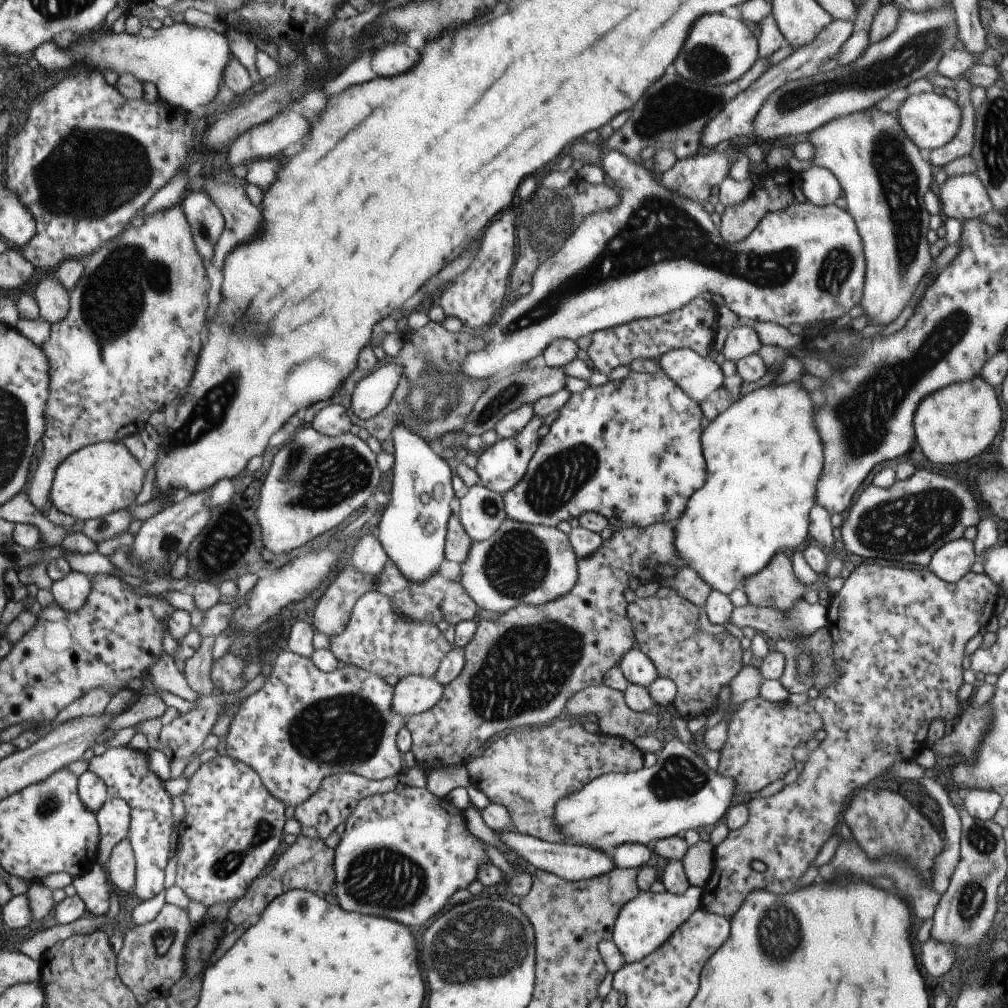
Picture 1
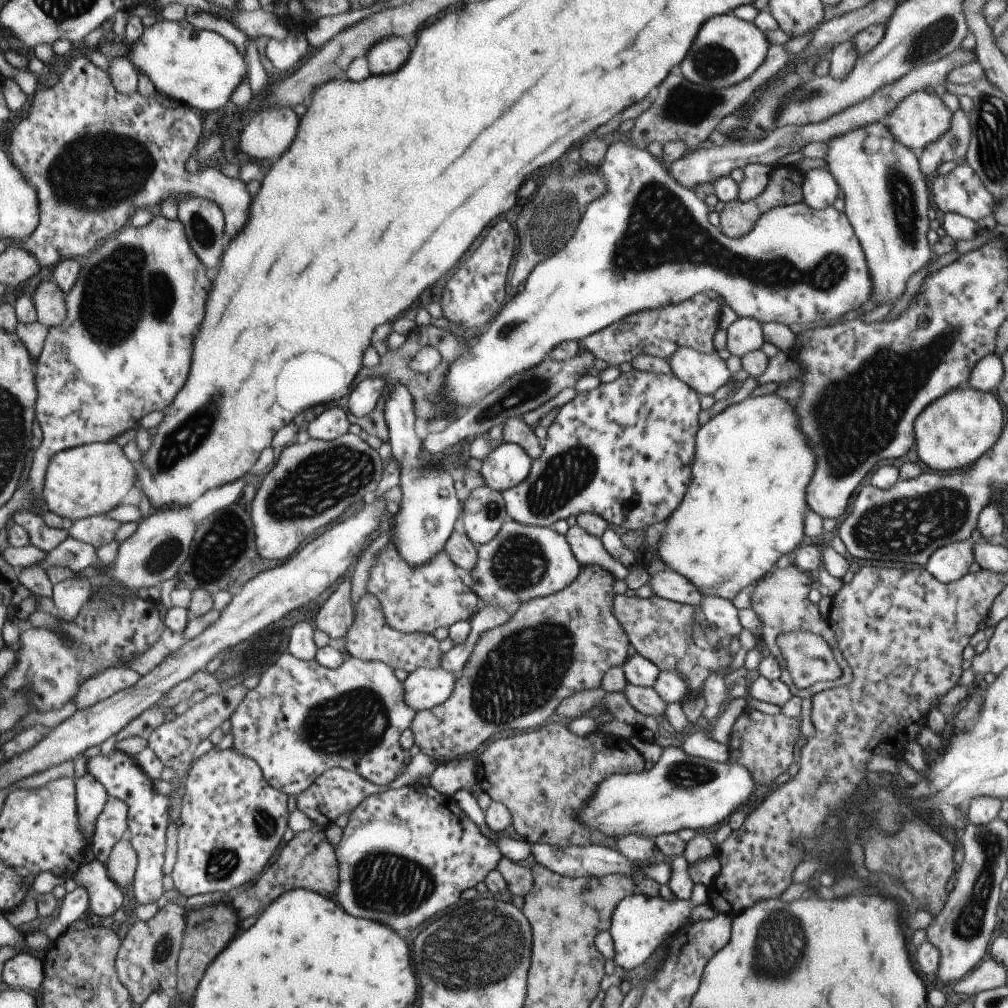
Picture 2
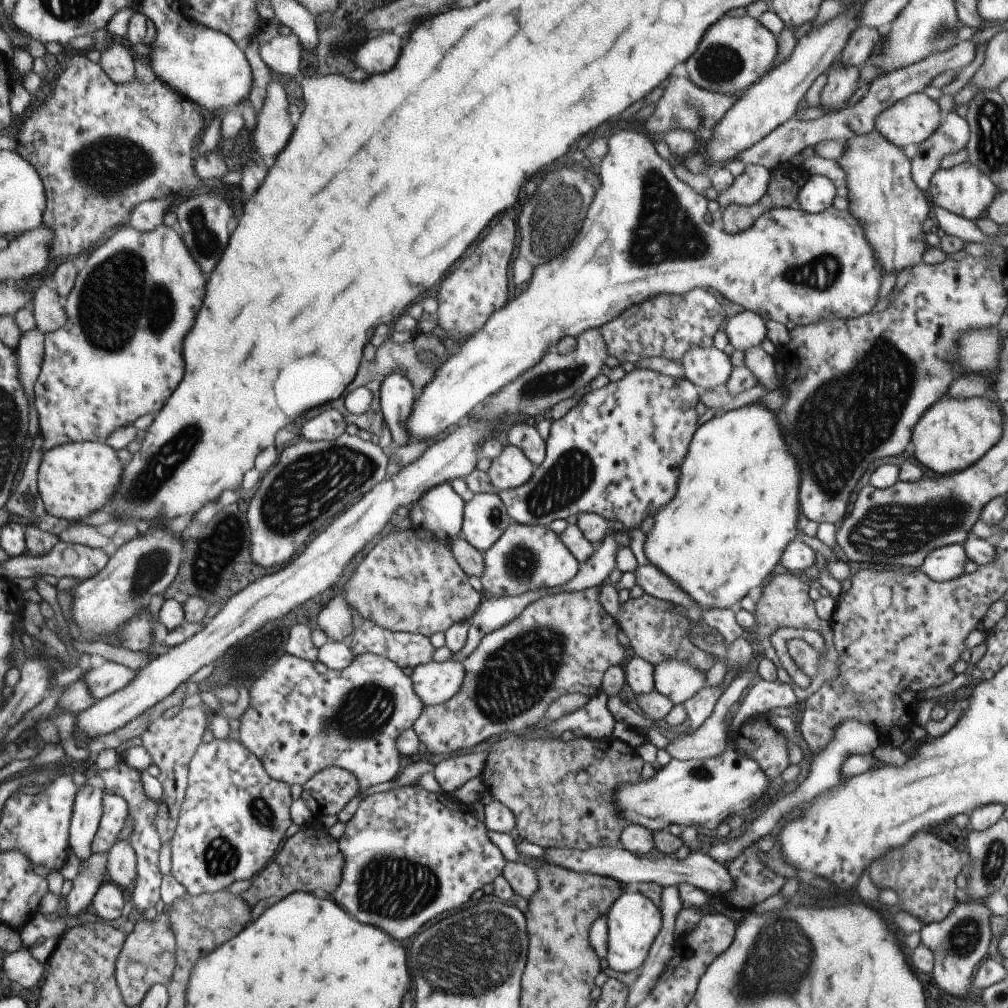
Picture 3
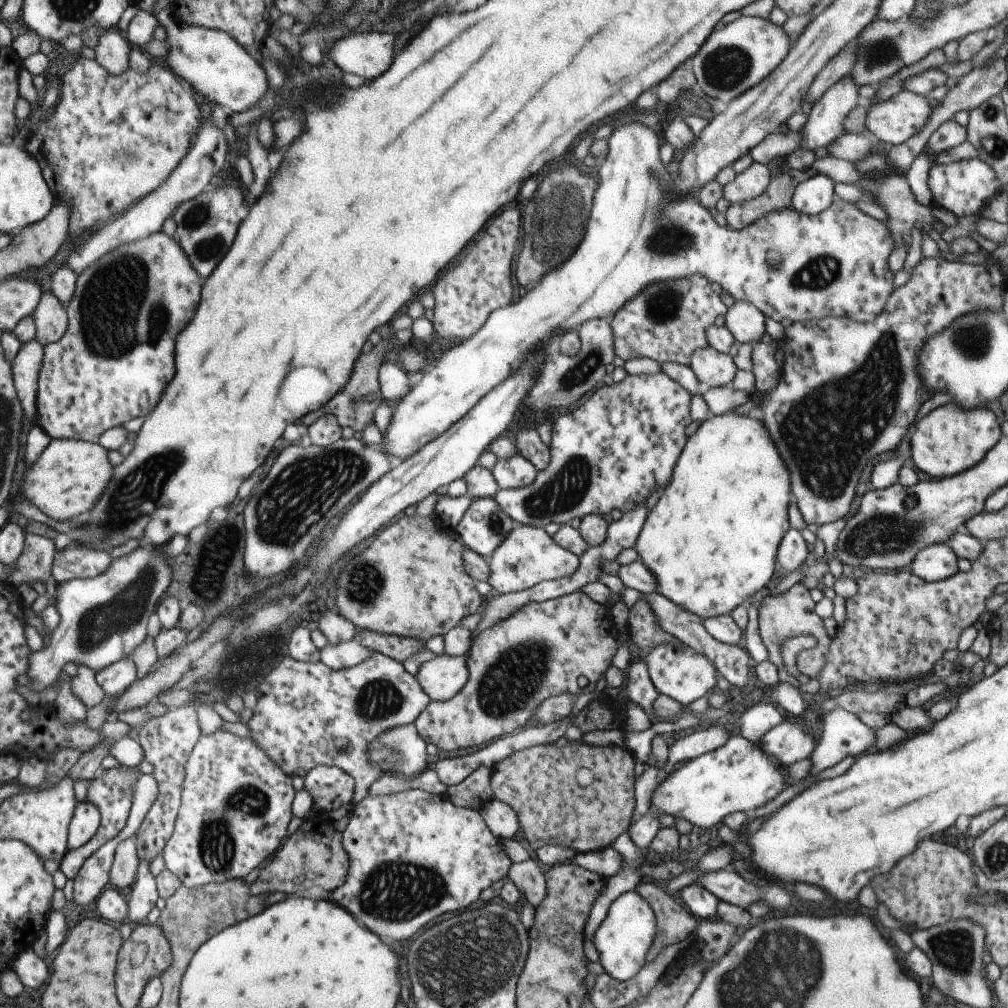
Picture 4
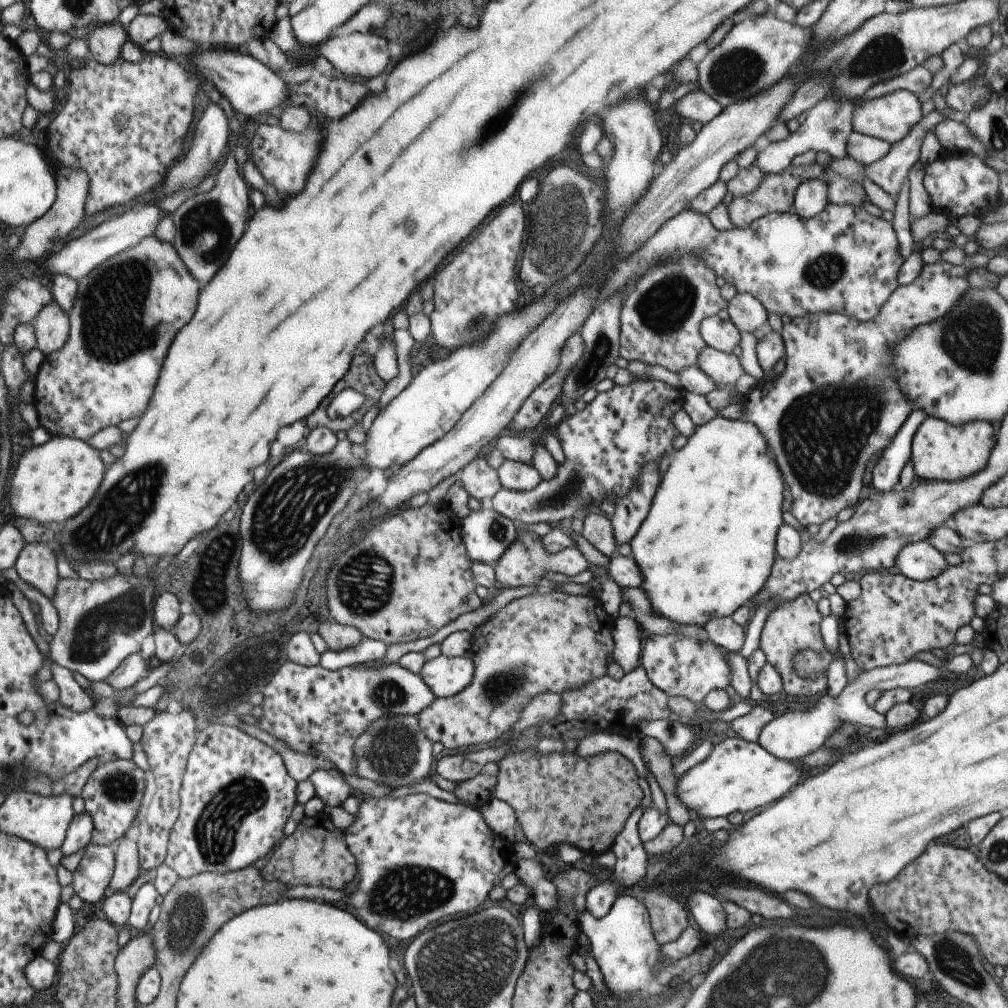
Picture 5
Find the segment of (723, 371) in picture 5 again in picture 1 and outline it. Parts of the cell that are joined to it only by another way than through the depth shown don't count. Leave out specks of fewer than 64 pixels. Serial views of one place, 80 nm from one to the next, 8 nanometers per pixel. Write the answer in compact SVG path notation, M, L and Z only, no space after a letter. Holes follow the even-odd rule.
M671 349L655 361L659 371L663 371L668 379L698 403L714 399L725 378L715 362L691 349Z

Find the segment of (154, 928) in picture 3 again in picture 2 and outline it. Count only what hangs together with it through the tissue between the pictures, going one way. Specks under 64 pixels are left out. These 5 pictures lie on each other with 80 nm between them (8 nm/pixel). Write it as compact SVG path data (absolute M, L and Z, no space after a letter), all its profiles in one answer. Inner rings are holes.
M168 902L148 921L137 921L128 927L116 960L120 979L131 992L134 1001L142 1005L160 989L172 993L176 988L178 952L184 933L186 911L177 903Z

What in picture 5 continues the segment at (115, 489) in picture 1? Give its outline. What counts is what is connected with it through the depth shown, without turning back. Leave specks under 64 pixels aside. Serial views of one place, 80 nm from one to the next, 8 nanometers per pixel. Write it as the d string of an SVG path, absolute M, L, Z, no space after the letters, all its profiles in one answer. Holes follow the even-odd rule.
M54 436L47 444L31 446L17 464L11 482L9 503L13 514L45 524L56 522L60 527L91 504L103 484L105 470L101 452L88 440Z

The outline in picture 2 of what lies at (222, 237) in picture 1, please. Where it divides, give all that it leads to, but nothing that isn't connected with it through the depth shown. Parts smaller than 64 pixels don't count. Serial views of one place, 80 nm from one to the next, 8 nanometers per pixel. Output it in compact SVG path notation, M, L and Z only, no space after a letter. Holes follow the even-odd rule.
M77 57L70 62L67 70L61 75L59 81L51 88L37 91L32 100L29 112L25 119L21 119L18 125L10 134L10 147L8 148L14 164L19 169L25 170L25 174L29 176L29 180L33 182L38 190L38 199L41 201L40 223L36 231L29 239L25 239L23 246L39 261L41 266L56 266L63 259L83 258L92 254L102 243L105 243L119 231L123 230L125 224L130 224L131 218L139 209L157 208L159 202L166 196L171 195L173 198L179 198L183 194L192 194L200 196L207 200L215 202L218 209L223 212L225 218L225 238L233 238L237 234L239 228L243 228L243 224L247 222L247 212L249 212L249 194L243 186L243 182L239 180L229 180L227 176L215 176L215 178L203 178L199 174L187 174L185 172L185 162L191 154L191 150L197 144L199 138L199 130L201 130L201 122L195 116L195 112L191 110L189 105L173 100L165 96L163 93L157 92L154 97L143 95L139 90L132 95L123 94L114 85L114 81L105 70L101 70L87 58Z

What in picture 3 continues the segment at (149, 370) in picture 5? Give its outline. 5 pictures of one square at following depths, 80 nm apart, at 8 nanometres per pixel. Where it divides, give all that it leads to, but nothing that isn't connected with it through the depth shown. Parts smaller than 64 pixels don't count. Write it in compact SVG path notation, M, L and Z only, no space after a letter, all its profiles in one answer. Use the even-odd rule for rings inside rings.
M165 224L157 226L151 232L139 232L129 225L119 228L109 236L100 246L90 252L85 266L78 272L76 288L73 288L71 295L65 299L67 305L67 324L59 331L47 334L45 340L45 355L42 372L37 384L35 384L35 408L37 408L40 419L40 430L45 438L43 450L51 450L61 444L69 442L97 441L105 443L107 438L119 430L119 428L129 427L145 414L159 414L163 408L163 402L169 398L173 388L181 382L183 376L183 358L181 358L181 342L183 336L191 330L195 322L195 314L201 306L205 292L205 280L199 270L199 265L190 255L186 244L183 244L182 237L177 229L169 228Z

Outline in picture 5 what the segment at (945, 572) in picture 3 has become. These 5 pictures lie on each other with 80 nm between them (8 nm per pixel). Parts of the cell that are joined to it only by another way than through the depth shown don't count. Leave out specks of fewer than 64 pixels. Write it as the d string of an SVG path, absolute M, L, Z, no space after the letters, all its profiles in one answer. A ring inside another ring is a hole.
M926 540L904 546L896 555L894 564L899 573L914 581L935 578L948 566L944 554Z

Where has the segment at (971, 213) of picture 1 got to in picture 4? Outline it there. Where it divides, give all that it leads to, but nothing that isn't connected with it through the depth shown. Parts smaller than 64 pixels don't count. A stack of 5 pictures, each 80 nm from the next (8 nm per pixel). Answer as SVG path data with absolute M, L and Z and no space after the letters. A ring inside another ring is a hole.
M977 158L958 160L957 162L950 162L943 166L934 164L928 171L927 188L931 194L932 203L939 208L947 210L947 212L951 212L955 217L967 216L971 214L972 211L977 213L979 208L984 208L987 202L989 202L992 190L1001 189L995 172L993 172L985 162Z

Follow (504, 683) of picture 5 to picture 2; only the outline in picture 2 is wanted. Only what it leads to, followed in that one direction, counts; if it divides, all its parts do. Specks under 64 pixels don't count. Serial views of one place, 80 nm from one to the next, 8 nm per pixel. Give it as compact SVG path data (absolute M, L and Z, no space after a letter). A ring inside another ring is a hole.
M583 565L578 575L573 579L573 582L562 588L559 592L519 603L512 609L513 613L509 615L509 618L503 624L481 632L467 657L467 662L463 665L461 674L454 680L454 687L451 694L441 704L416 712L413 715L408 729L411 731L414 744L417 744L417 748L419 748L419 753L432 758L435 764L461 758L465 754L471 754L479 744L483 744L487 738L491 738L497 732L527 730L527 728L541 726L556 711L557 705L564 698L582 690L591 690L592 688L599 687L605 672L610 668L620 667L625 662L629 652L631 652L629 639L612 611L614 578L609 571L602 569L598 565Z

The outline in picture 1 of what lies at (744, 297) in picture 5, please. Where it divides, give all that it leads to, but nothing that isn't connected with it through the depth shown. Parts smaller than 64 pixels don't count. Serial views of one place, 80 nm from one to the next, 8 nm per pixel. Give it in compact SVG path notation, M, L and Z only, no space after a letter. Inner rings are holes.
M750 324L733 327L726 335L721 354L724 360L736 363L743 357L754 355L760 347L760 340Z

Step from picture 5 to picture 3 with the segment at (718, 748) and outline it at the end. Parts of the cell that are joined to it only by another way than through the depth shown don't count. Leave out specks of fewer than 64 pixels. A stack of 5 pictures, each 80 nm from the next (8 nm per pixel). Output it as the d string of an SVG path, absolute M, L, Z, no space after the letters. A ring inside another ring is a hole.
M729 740L723 754L717 758L685 761L671 758L663 767L658 766L651 778L616 784L610 800L612 806L616 806L619 819L623 819L627 825L639 825L650 833L667 829L669 824L701 826L711 830L751 806L765 794L768 783L768 778L757 764L749 760L747 754L741 756L735 750L733 740Z

